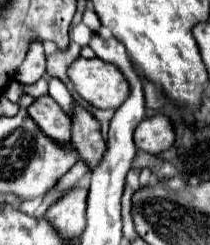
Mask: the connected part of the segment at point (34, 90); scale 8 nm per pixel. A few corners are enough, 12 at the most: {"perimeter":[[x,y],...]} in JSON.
{"perimeter":[[42,77],[32,85],[24,85],[28,95],[46,95],[48,81]]}

